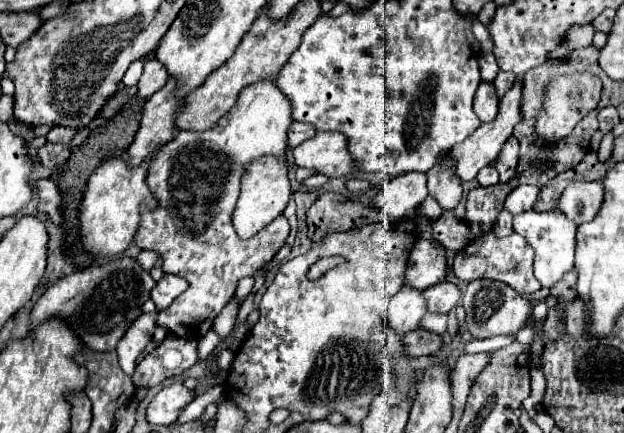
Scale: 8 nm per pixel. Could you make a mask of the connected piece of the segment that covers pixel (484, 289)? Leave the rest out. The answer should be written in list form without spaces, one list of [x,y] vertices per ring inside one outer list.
[[[493,280],[469,282],[467,292],[461,298],[461,304],[467,312],[467,318],[465,318],[467,330],[477,340],[485,340],[485,338],[501,336],[501,334],[515,334],[519,328],[525,326],[529,312],[531,312],[527,298],[523,298],[519,292],[513,292],[513,288],[509,288],[505,284],[497,284]]]

